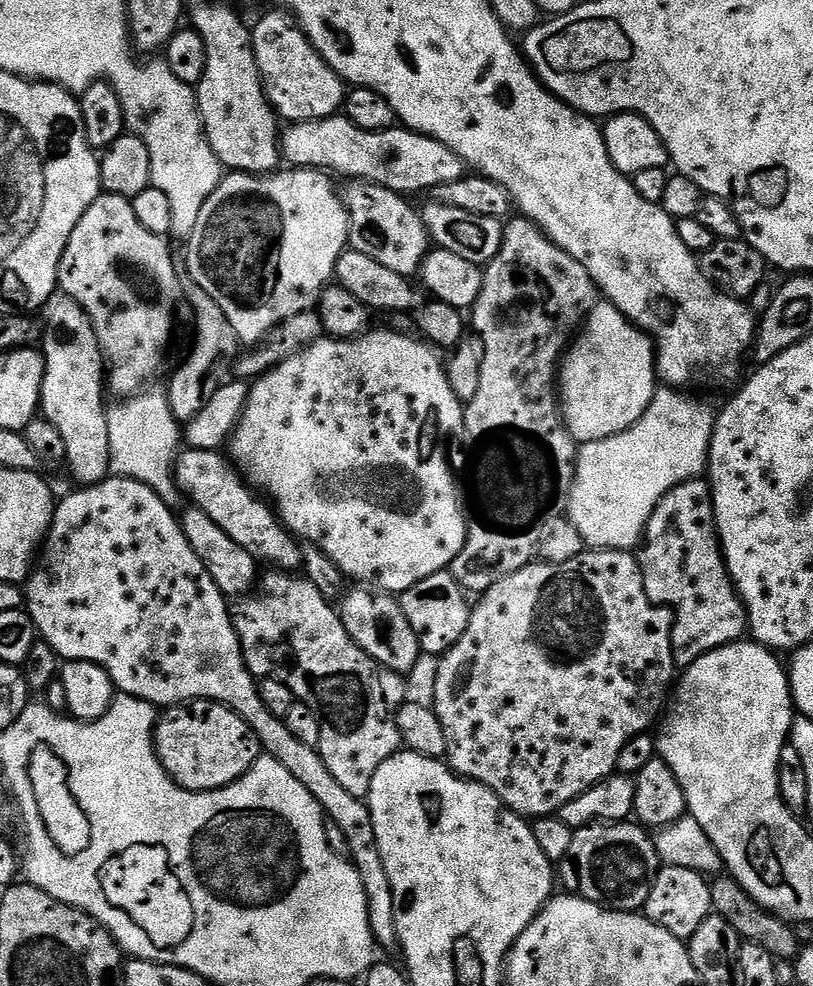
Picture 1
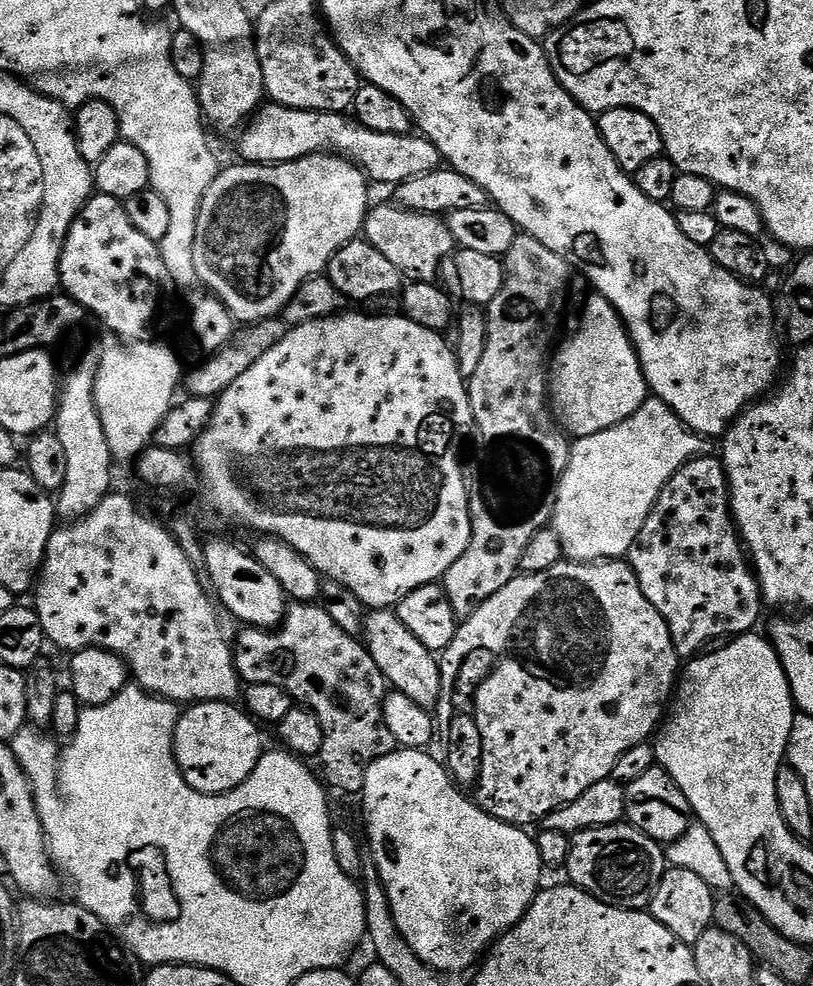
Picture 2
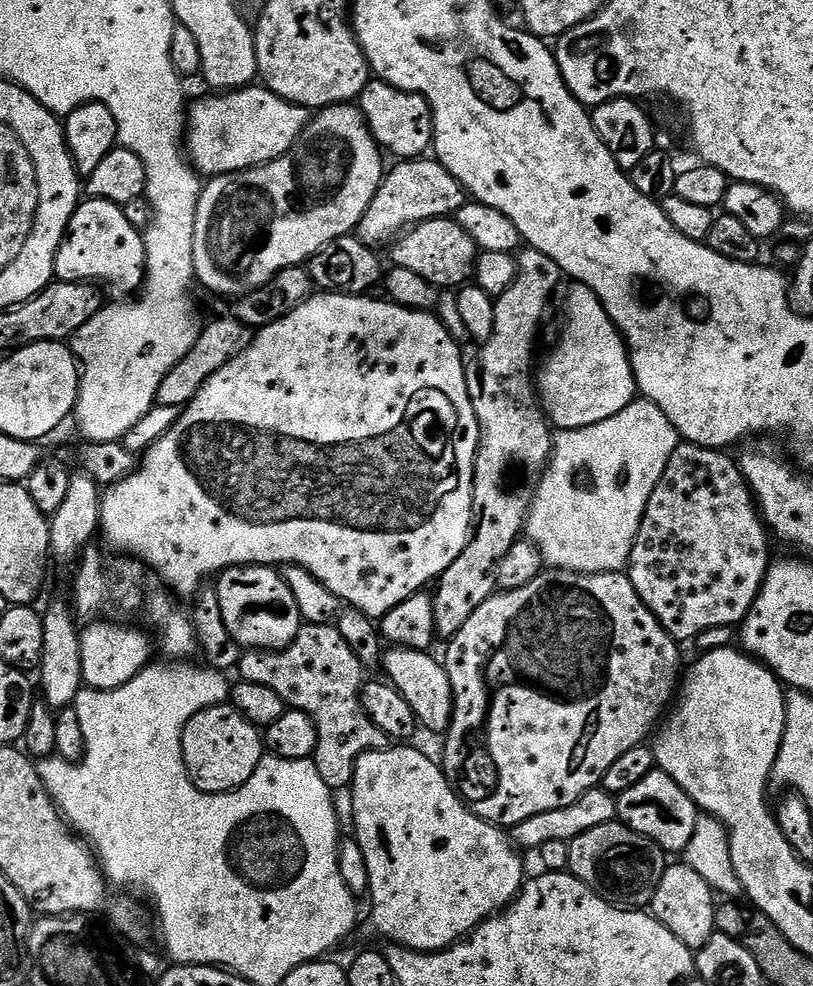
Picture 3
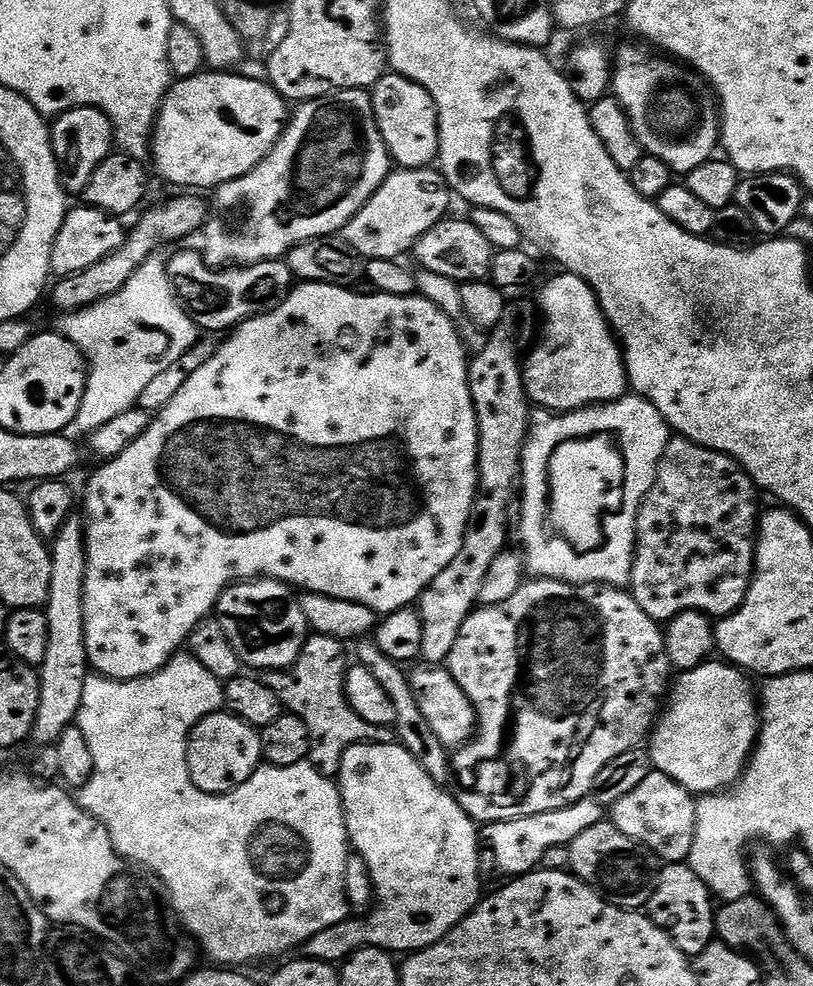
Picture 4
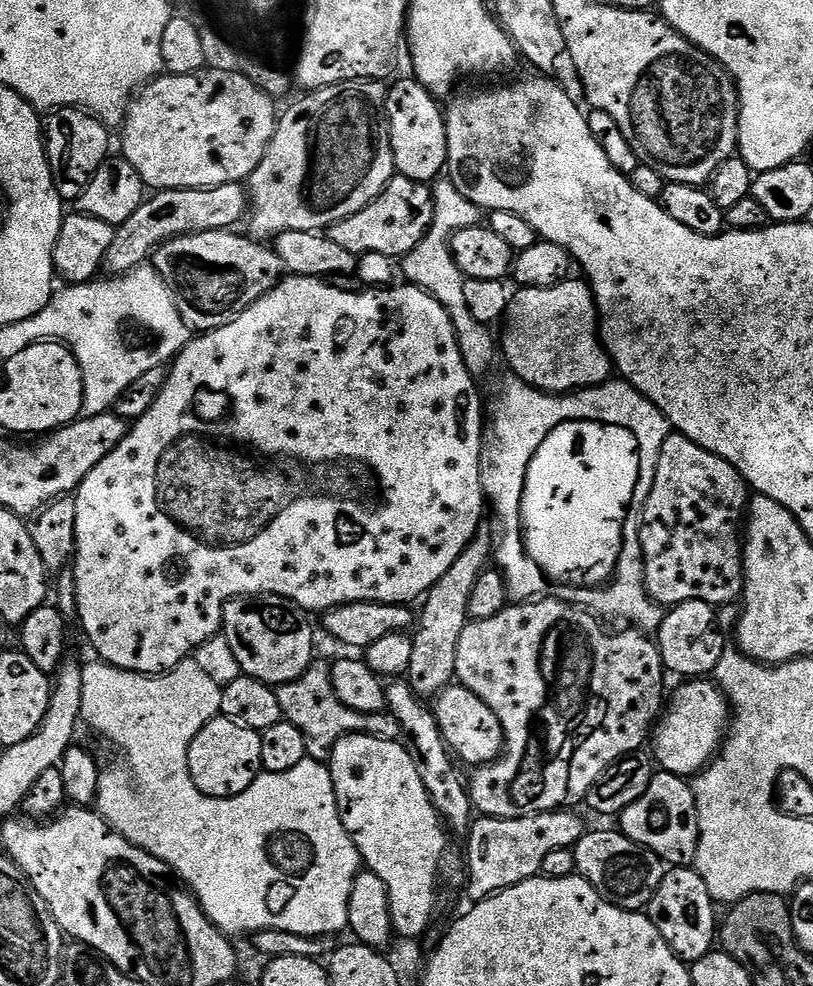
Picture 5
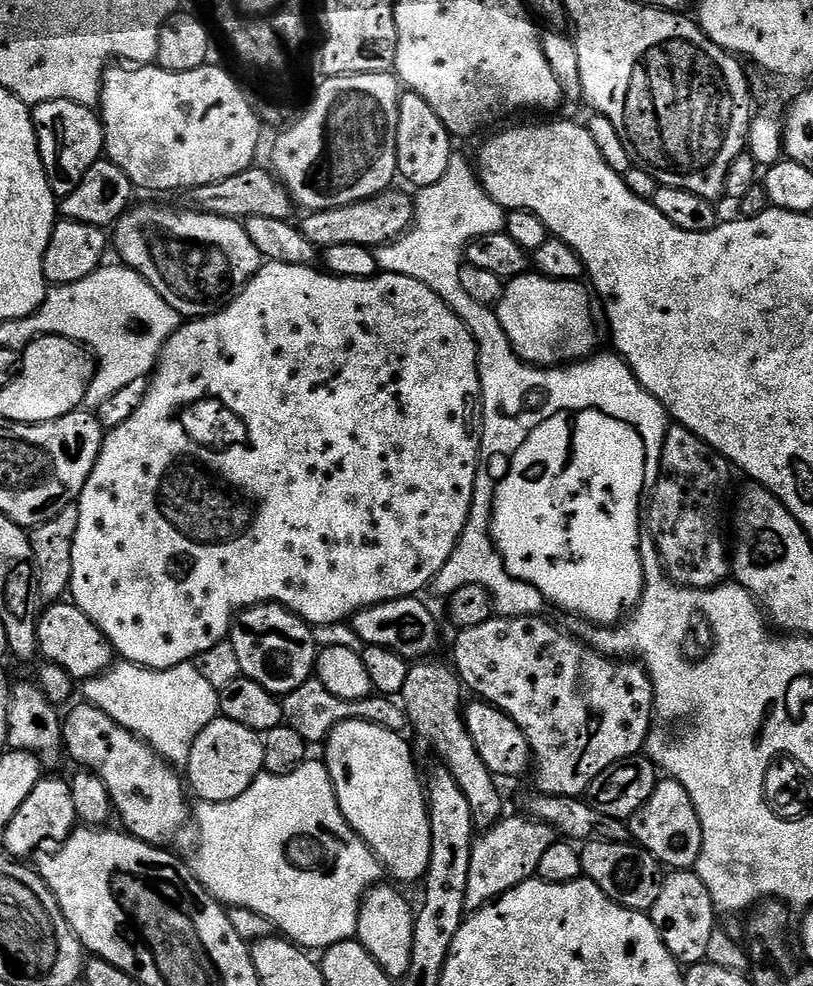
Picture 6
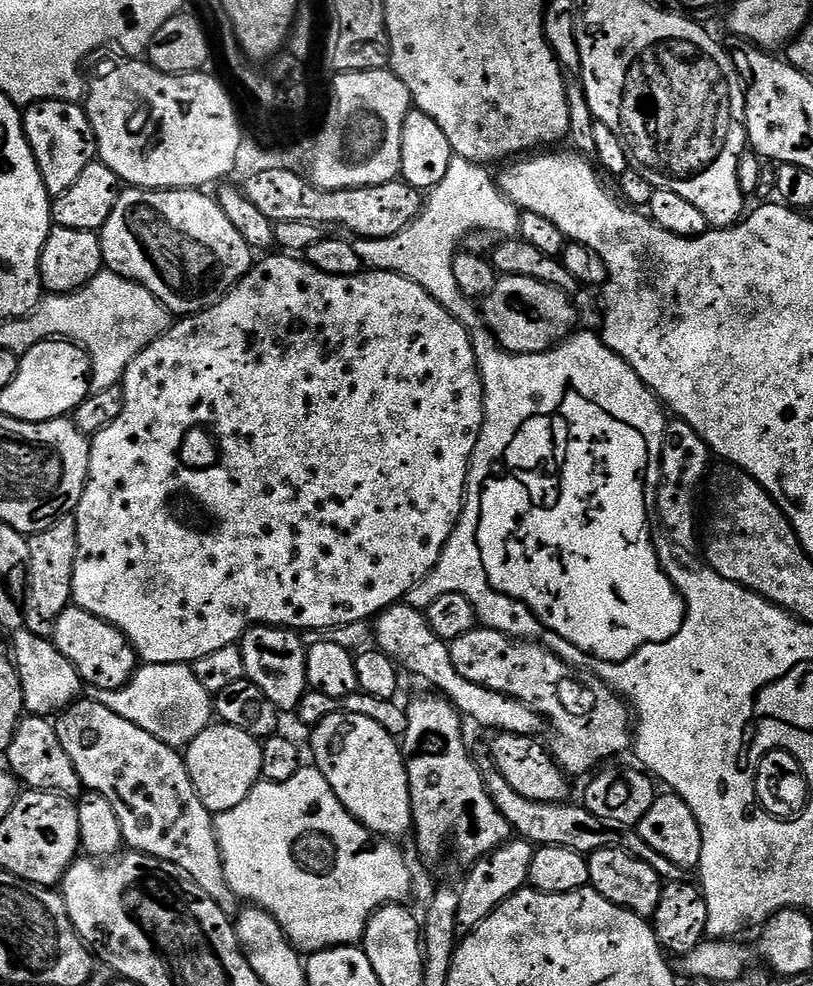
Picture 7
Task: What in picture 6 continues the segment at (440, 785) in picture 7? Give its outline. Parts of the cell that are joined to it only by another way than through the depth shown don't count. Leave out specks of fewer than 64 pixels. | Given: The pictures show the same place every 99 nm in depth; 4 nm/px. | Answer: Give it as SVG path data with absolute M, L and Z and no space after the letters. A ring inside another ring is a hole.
M425 658L419 662L413 663L406 674L406 686L402 686L399 699L402 701L402 707L406 715L411 731L416 731L416 736L429 748L436 752L436 756L443 767L448 768L450 774L454 776L454 782L466 794L466 802L470 802L470 814L472 823L477 829L485 830L492 828L498 820L505 815L504 800L500 797L500 792L496 789L498 784L497 777L493 776L491 770L482 762L478 750L474 750L474 742L464 725L462 715L462 703L460 704L460 692L462 685L460 677L447 663L436 660L437 658Z

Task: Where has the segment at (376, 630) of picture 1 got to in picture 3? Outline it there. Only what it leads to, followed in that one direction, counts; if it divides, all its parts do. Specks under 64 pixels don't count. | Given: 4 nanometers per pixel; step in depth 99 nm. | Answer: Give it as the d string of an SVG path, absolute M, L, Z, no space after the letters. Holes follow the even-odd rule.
M389 647L385 651L382 661L382 670L385 671L387 683L410 702L410 710L414 710L417 725L428 732L447 733L452 721L454 698L448 672L439 659L436 660L428 652L415 652L409 648Z

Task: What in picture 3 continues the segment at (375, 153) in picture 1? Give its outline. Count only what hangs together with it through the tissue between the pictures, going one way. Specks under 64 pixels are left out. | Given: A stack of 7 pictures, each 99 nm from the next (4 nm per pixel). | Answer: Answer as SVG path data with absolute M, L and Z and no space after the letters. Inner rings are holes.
M249 86L236 92L208 95L212 96L198 101L193 108L191 105L186 112L186 155L192 167L204 178L245 172L247 168L258 168L262 164L269 164L271 160L287 156L308 127L309 109L291 104L263 86Z

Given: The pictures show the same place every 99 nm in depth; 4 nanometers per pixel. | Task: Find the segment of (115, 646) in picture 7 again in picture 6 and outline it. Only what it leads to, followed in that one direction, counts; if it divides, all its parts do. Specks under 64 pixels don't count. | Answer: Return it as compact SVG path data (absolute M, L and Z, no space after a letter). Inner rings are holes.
M57 602L47 605L43 610L45 612L39 613L36 622L36 647L47 663L57 664L76 682L92 680L112 667L114 653L111 642L80 607L71 602Z

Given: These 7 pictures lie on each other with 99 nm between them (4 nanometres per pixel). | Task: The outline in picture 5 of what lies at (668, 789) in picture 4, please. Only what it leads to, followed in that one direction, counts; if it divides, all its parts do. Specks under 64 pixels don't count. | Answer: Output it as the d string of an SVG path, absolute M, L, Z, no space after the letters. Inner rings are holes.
M657 771L650 786L646 786L646 794L642 794L638 802L626 806L626 810L618 817L618 823L619 831L658 854L665 865L688 866L696 859L700 837L696 795L692 793L691 783L683 776Z

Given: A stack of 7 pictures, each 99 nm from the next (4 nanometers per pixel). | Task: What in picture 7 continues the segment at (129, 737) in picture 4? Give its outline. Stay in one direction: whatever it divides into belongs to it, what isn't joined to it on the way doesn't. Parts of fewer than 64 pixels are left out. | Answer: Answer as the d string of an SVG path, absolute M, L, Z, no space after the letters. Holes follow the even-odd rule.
M144 664L137 667L136 673L132 675L126 686L118 690L92 688L90 699L114 710L114 714L122 714L126 722L134 722L134 726L142 726L142 730L154 734L162 742L177 750L183 749L190 739L190 734L201 732L206 722L211 721L214 716L214 696L203 688L195 677L193 669L186 664ZM302 766L298 770L298 774L294 774L294 778L290 778L286 782L257 784L250 790L250 794L246 798L242 798L242 802L238 802L238 806L234 806L234 810L219 813L215 817L215 822L220 853L224 861L227 862L224 869L228 875L228 885L232 887L234 894L249 905L265 908L279 922L289 940L296 945L297 949L303 950L305 953L311 954L323 948L336 948L340 944L359 945L363 941L368 919L385 904L399 904L407 901L407 896L412 892L412 872L408 869L408 860L404 857L403 850L396 845L399 843L392 838L377 836L365 824L359 824L344 809L342 802L334 794L330 782L326 782L320 769L315 766L309 766L309 768Z

